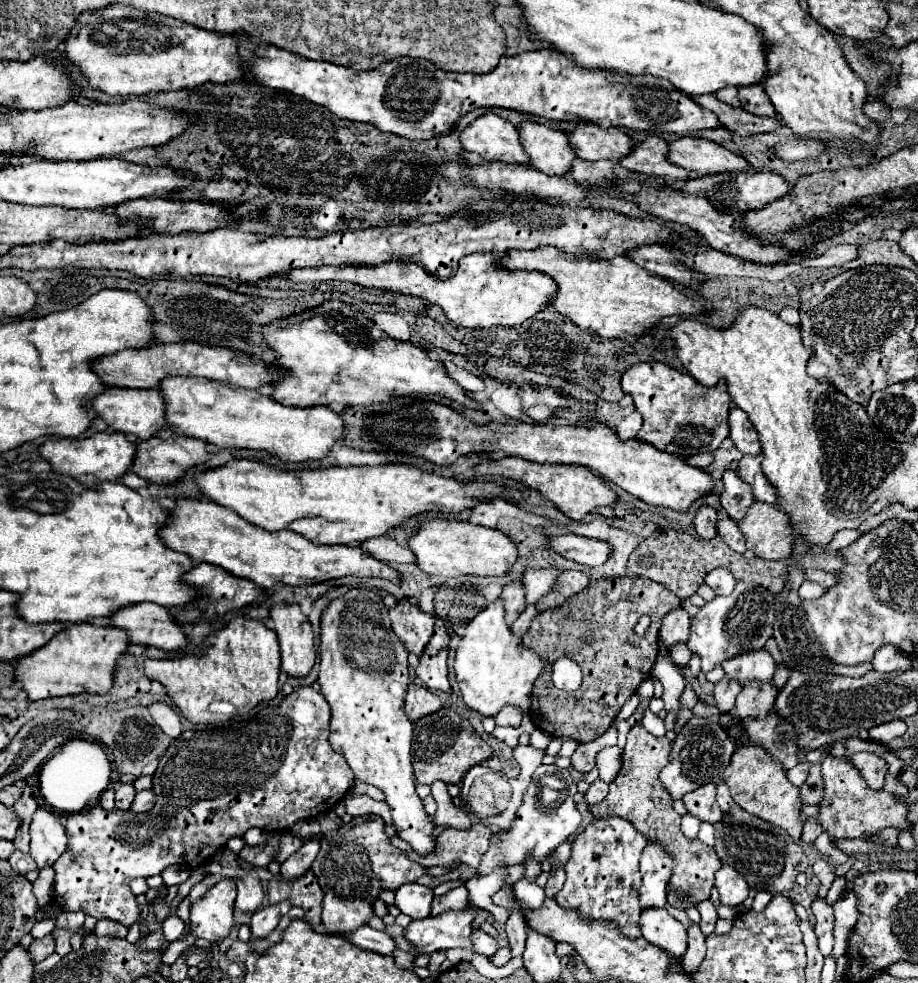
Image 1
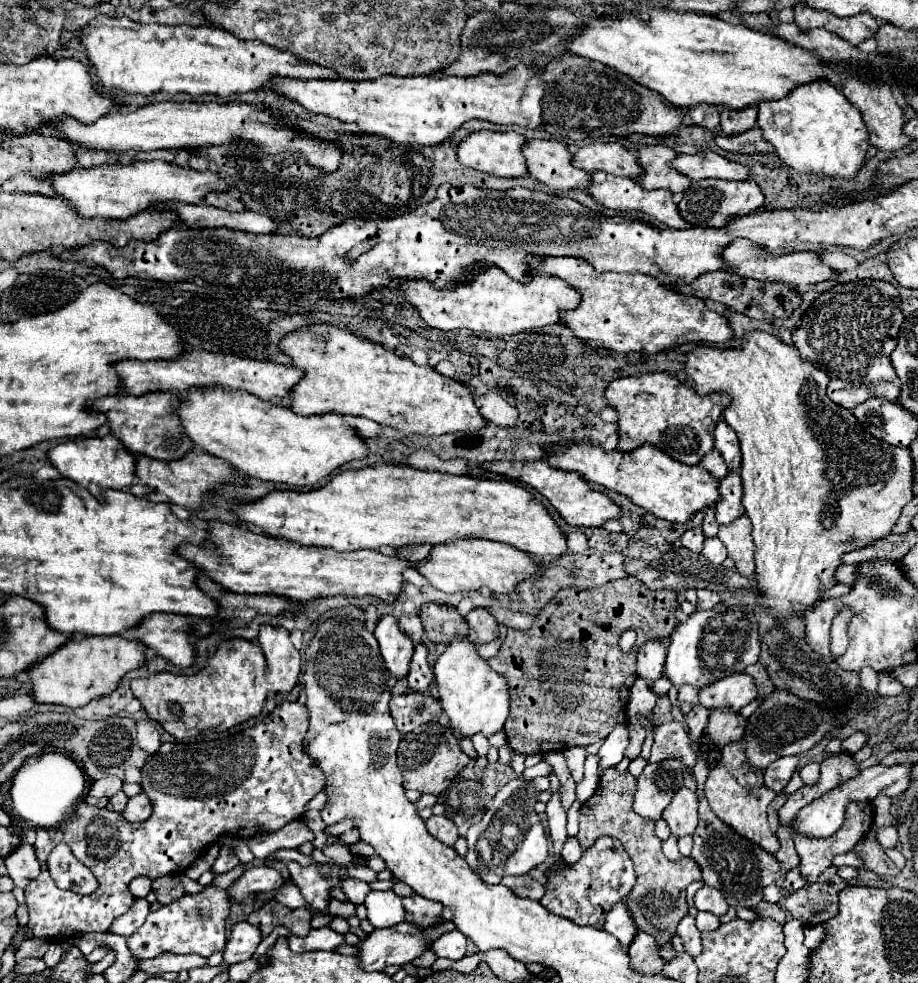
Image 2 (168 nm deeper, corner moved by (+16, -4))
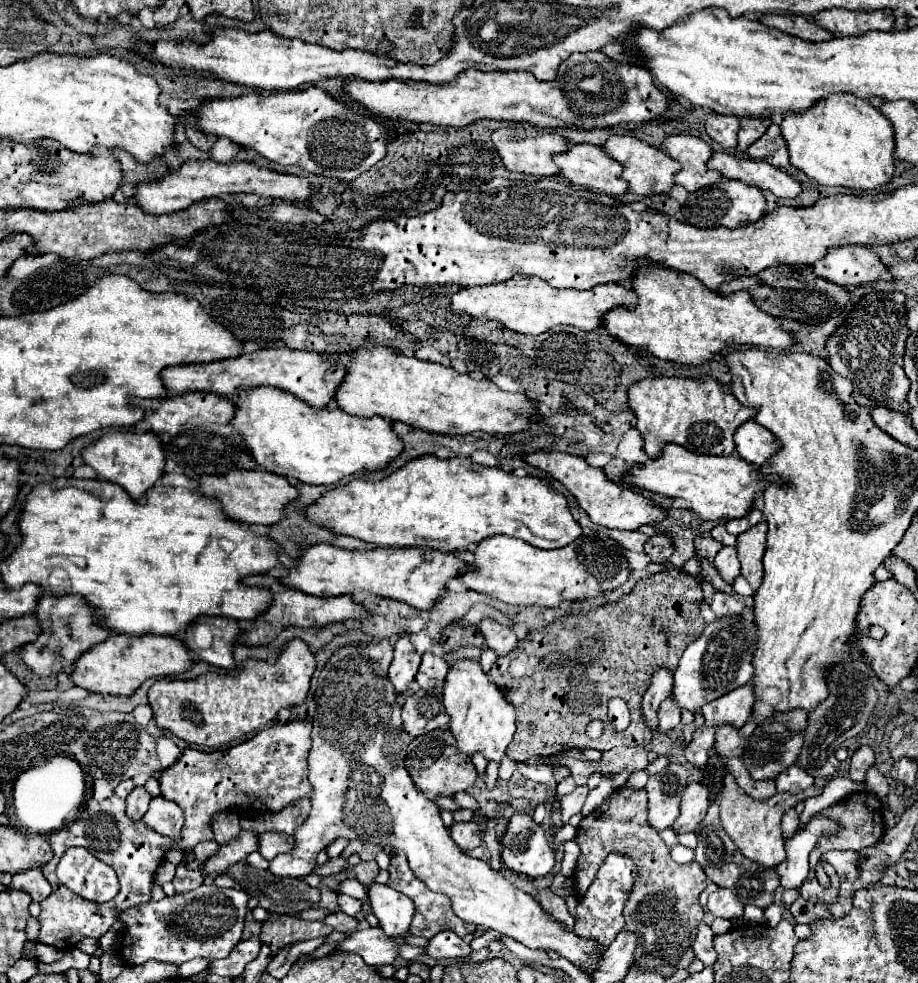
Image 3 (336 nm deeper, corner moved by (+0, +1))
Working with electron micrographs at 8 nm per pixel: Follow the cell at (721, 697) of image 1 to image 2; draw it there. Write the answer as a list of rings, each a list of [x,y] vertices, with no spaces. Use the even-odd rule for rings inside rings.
[[[696,705],[696,707],[684,717],[686,729],[688,729],[688,737],[690,737],[692,743],[696,743],[696,741],[700,739],[700,735],[704,733],[706,723],[708,723],[708,717],[710,717],[710,713],[704,711],[700,705]]]

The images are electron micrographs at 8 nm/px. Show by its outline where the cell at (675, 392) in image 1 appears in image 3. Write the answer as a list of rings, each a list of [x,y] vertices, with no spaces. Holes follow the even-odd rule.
[[[700,376],[700,378],[652,378],[652,380],[644,380],[638,382],[636,386],[632,386],[628,390],[628,404],[630,410],[636,414],[636,428],[640,430],[642,438],[644,438],[644,452],[648,454],[648,458],[656,458],[662,448],[670,442],[684,446],[690,452],[696,454],[710,454],[710,456],[730,456],[734,452],[734,432],[736,428],[754,418],[756,410],[740,404],[730,392],[722,390],[718,386],[718,382],[710,376]]]

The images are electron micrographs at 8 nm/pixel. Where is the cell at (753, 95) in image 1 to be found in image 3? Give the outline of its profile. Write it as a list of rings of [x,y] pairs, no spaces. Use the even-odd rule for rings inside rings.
[[[740,118],[740,132],[738,132],[738,150],[744,152],[752,142],[756,142],[764,130],[770,126],[770,118]]]

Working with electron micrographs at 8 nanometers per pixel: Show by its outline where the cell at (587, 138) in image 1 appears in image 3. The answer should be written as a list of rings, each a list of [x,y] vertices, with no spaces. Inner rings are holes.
[[[610,136],[604,144],[604,152],[622,164],[622,178],[628,182],[628,186],[640,194],[640,196],[652,196],[652,194],[668,194],[674,180],[672,176],[680,170],[680,164],[674,162],[670,156],[666,156],[662,150],[648,146],[646,142],[634,138],[634,136]]]

